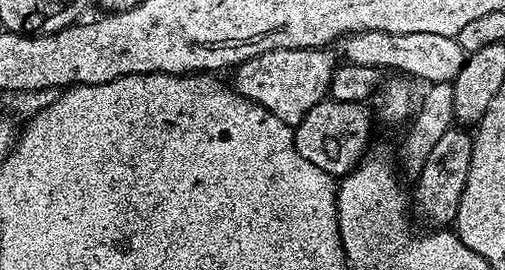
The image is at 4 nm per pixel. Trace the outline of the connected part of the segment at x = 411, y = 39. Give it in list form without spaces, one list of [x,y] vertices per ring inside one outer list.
[[[378,30],[352,32],[338,41],[339,55],[349,64],[398,70],[400,74],[424,80],[426,84],[452,83],[465,64],[468,54],[455,37],[442,34],[386,34]]]

